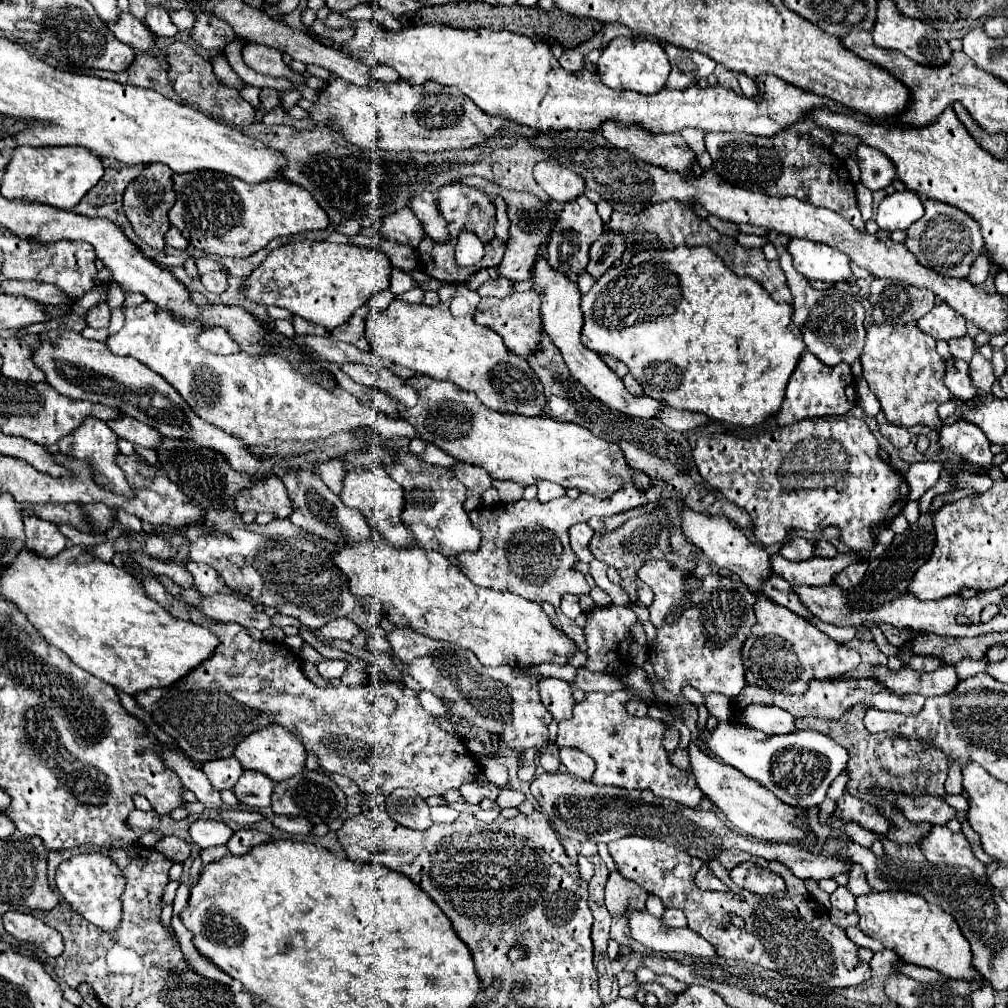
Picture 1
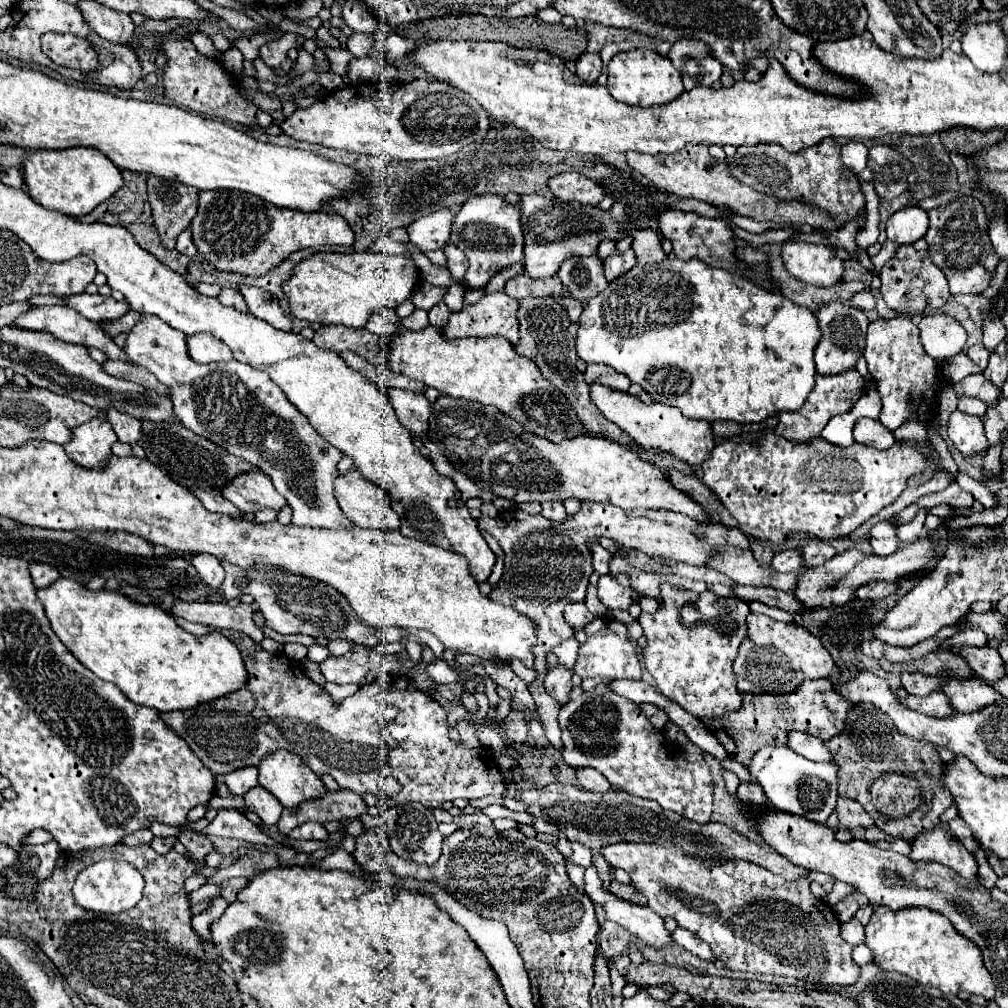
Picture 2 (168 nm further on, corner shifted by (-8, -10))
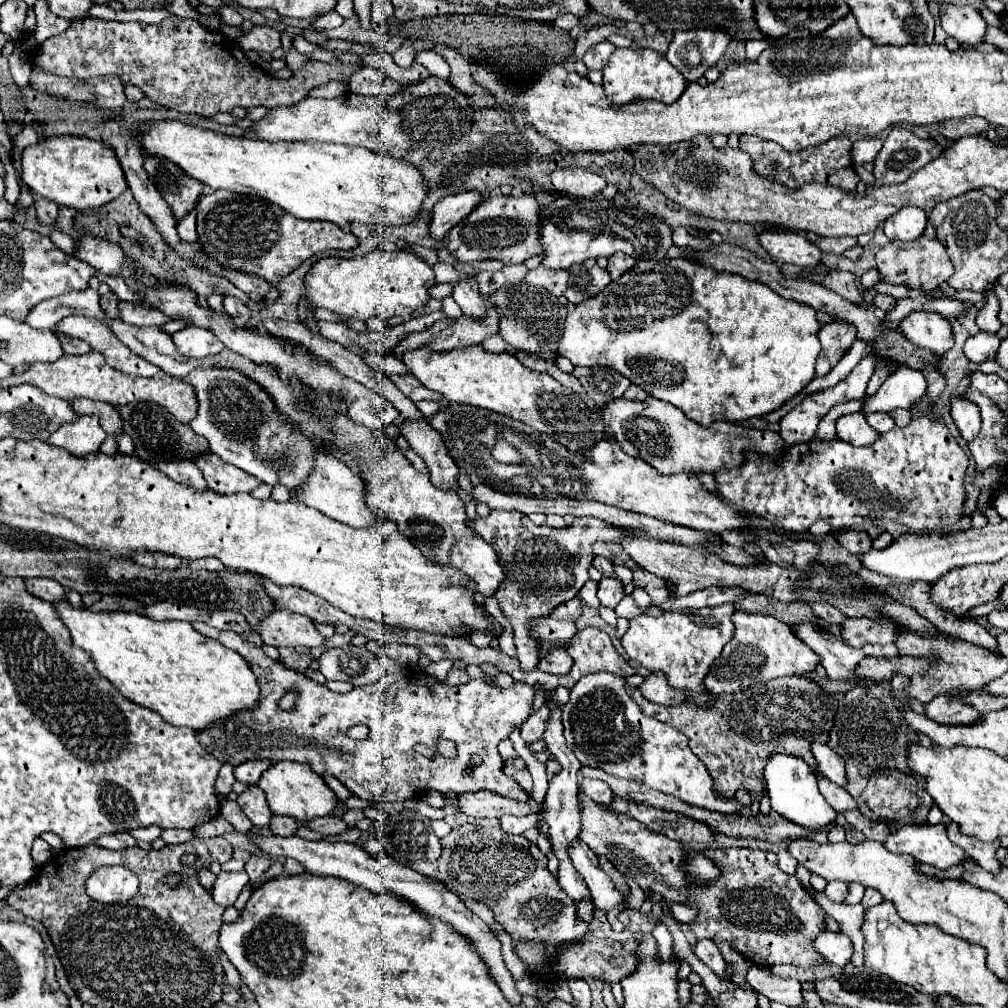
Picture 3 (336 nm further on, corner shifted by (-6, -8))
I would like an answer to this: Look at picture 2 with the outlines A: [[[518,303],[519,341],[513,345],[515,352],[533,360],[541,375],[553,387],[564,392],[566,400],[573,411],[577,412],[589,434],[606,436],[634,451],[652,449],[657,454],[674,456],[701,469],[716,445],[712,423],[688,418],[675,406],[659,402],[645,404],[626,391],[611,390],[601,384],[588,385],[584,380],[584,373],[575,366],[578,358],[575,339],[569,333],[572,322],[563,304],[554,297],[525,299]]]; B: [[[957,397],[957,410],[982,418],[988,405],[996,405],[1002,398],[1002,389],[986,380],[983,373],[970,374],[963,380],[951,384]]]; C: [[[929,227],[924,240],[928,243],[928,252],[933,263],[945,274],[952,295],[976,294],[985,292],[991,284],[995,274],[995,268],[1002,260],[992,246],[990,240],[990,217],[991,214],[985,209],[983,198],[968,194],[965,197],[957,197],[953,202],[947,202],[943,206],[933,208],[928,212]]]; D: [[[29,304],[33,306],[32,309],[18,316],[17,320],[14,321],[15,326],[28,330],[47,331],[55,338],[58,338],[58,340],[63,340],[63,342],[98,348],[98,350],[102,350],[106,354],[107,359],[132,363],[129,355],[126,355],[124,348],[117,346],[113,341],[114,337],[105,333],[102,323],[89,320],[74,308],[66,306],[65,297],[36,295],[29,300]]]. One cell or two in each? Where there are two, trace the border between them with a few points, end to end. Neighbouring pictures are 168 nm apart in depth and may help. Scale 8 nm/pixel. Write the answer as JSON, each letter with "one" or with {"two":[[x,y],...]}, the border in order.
{"A":{"two":[[590,385],[589,396],[592,403],[607,419],[622,429],[641,449]]},"B":{"two":[[958,397],[960,395],[975,397],[987,405]]},"C":"one","D":{"two":[[65,305],[44,304],[33,306]]}}

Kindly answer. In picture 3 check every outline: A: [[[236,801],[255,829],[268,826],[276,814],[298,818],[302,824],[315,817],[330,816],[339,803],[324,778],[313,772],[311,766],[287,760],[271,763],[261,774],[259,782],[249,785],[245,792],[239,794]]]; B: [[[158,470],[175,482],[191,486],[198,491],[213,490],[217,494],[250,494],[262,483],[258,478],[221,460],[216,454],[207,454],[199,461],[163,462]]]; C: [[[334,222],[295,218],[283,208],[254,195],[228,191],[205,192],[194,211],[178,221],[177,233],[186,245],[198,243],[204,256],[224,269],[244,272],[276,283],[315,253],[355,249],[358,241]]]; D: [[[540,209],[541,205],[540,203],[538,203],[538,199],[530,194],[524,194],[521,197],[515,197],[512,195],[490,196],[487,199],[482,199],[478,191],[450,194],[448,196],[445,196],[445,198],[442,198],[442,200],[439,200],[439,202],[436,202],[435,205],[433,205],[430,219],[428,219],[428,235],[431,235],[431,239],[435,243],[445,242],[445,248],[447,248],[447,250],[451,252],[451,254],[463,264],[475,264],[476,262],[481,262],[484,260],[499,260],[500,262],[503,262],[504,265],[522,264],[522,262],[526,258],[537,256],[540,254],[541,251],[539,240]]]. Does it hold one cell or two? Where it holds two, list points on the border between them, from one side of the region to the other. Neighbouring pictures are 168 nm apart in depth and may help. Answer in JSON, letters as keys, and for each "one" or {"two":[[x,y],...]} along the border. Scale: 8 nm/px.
{"A":{"two":[[256,784],[264,793],[268,807],[273,814]]},"B":{"two":[[196,463],[201,470],[206,484],[210,488]]},"C":{"two":[[195,210],[195,226],[197,242]]},"D":{"two":[[482,199],[446,234],[445,241]]}}

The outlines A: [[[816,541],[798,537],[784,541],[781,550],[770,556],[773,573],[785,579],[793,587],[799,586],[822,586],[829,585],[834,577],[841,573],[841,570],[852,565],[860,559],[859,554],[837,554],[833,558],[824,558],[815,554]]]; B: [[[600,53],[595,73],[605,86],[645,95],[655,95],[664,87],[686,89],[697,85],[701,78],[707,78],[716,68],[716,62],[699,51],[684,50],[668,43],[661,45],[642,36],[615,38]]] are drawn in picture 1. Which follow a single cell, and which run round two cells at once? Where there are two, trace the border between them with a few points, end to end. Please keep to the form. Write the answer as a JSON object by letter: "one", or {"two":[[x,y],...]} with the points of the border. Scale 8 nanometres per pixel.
{"A":{"two":[[779,551],[783,556],[793,560],[806,560],[816,555]]},"B":{"two":[[663,45],[662,48],[670,65],[670,72],[665,83],[666,86]]}}

